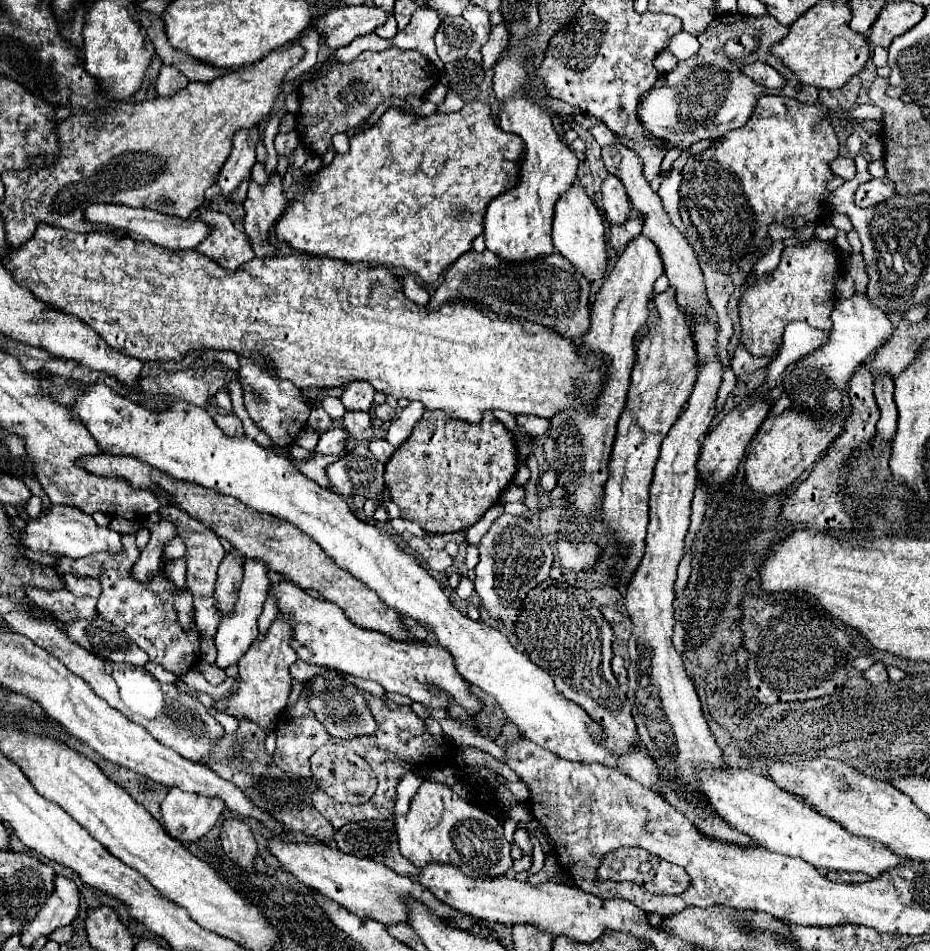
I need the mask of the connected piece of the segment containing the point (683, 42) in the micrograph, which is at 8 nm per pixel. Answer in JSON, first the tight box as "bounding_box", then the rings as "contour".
{"bounding_box":[667,31,699,59],"contour":[[[679,31],[679,33],[671,39],[671,43],[669,43],[667,49],[669,49],[669,53],[673,53],[677,59],[689,59],[689,57],[693,57],[693,55],[697,53],[699,41],[697,41],[697,37],[687,35],[685,31]]]}

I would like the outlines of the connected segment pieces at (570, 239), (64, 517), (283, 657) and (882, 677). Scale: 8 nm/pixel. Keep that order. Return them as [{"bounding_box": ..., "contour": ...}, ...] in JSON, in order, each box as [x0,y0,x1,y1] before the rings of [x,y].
[{"bounding_box":[553,183,607,281],"contour":[[[573,183],[555,203],[555,219],[553,219],[553,245],[555,249],[569,259],[587,279],[597,281],[603,277],[603,271],[607,267],[607,255],[605,255],[605,227],[603,217],[599,215],[595,203],[587,195],[585,187],[579,183]]]},{"bounding_box":[19,505,121,559],"contour":[[[51,505],[47,511],[41,511],[37,519],[29,519],[25,529],[19,533],[19,539],[33,551],[45,551],[59,557],[65,555],[71,559],[79,559],[101,551],[121,551],[121,535],[117,531],[111,531],[109,527],[99,527],[91,515],[69,505]]]},{"bounding_box":[227,613,297,731],"contour":[[[277,613],[271,627],[265,635],[259,635],[255,643],[247,649],[247,653],[239,659],[239,677],[241,687],[235,691],[235,695],[229,699],[227,713],[235,717],[247,717],[261,725],[265,731],[269,731],[271,723],[277,719],[277,715],[285,709],[285,701],[291,693],[291,677],[289,667],[297,661],[295,651],[291,651],[291,623],[283,619],[283,615]]]},{"bounding_box":[863,663,887,685],"contour":[[[873,663],[867,671],[863,671],[863,677],[875,685],[885,683],[887,681],[887,667],[883,663]]]}]

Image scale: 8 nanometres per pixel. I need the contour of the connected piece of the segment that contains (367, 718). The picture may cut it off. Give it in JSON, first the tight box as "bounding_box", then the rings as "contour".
{"bounding_box":[303,671,379,739],"contour":[[[325,671],[319,673],[303,683],[303,691],[307,691],[307,705],[311,711],[315,711],[315,717],[319,723],[323,723],[325,731],[331,737],[339,739],[355,739],[363,735],[373,735],[379,727],[375,725],[375,717],[371,715],[371,709],[367,705],[367,699],[363,697],[363,691],[351,683],[347,677],[343,677],[341,671]]]}

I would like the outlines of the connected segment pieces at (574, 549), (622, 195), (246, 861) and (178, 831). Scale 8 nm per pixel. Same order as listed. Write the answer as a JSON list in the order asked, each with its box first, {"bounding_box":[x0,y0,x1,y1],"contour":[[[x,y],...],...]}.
[{"bounding_box":[559,537,599,571],"contour":[[[559,537],[559,563],[565,569],[573,569],[573,571],[585,571],[589,567],[593,567],[593,563],[597,561],[599,549],[593,543],[587,541],[579,541],[579,543],[569,543],[567,539]]]},{"bounding_box":[601,175,631,225],"contour":[[[609,175],[601,187],[601,193],[607,225],[623,225],[631,213],[629,197],[623,189],[623,183],[615,175]]]},{"bounding_box":[221,817,257,871],"contour":[[[237,817],[223,819],[221,823],[221,845],[223,851],[237,861],[247,871],[253,869],[253,859],[257,855],[257,843],[253,839],[251,827]]]},{"bounding_box":[161,787,223,841],"contour":[[[171,787],[161,805],[161,817],[171,837],[179,841],[193,841],[201,839],[215,827],[223,809],[221,799],[185,793]]]}]

